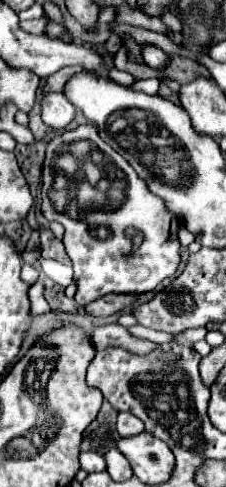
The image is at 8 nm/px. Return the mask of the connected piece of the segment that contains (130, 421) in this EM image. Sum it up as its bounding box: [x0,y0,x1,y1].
[117,413,145,437]

